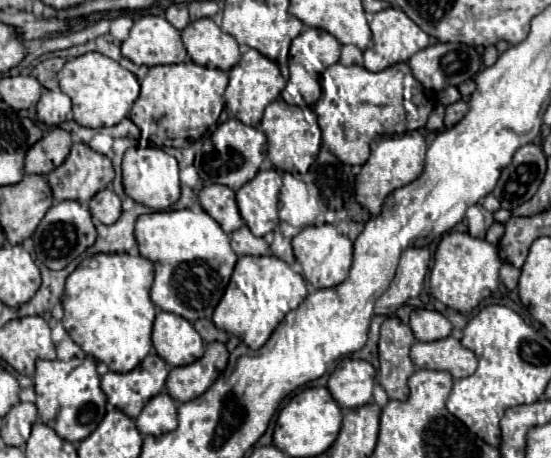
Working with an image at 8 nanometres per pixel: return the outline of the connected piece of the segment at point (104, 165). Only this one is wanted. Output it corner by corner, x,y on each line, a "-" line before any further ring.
74,143
72,149
70,149
70,155
66,157
66,161
50,171
46,175
46,181
52,189
52,195
54,195
54,201
66,201
66,199
74,199
78,203
88,203
98,191
106,189
114,179
114,169
112,169
112,163
106,155
100,155
96,151
92,151
88,145
84,143

